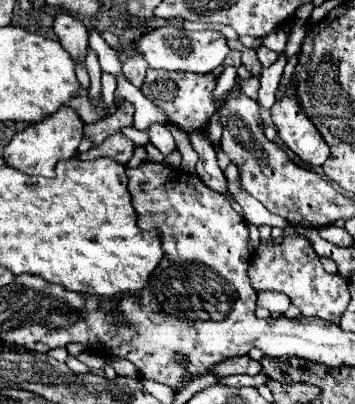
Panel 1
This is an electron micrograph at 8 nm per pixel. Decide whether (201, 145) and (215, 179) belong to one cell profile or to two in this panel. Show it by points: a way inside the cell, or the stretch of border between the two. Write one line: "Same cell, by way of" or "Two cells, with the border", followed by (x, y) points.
Same cell, by way of (212, 164)

